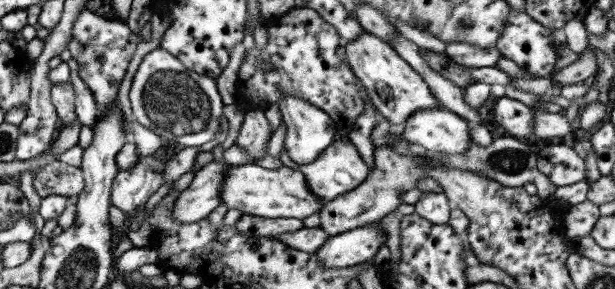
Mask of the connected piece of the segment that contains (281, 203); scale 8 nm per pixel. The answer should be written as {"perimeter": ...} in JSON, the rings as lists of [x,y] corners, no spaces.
{"perimeter":[[[255,164],[227,165],[222,178],[220,202],[229,208],[236,208],[242,214],[265,217],[266,219],[296,218],[302,220],[310,214],[318,214],[325,204],[309,192],[306,180],[300,170],[281,165],[269,170]]]}

